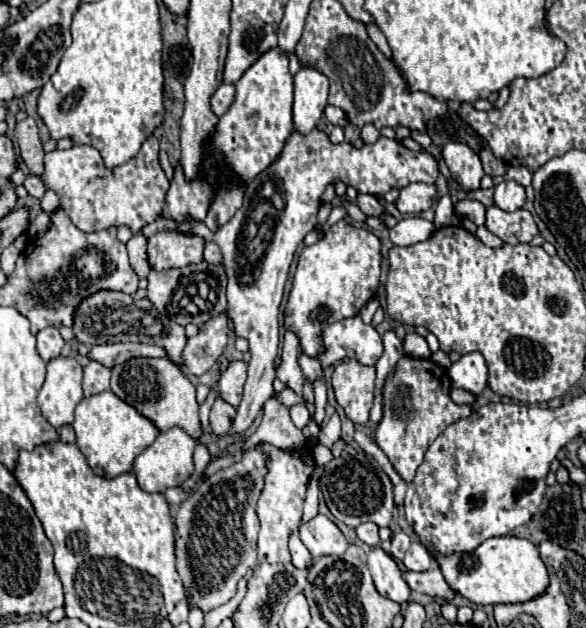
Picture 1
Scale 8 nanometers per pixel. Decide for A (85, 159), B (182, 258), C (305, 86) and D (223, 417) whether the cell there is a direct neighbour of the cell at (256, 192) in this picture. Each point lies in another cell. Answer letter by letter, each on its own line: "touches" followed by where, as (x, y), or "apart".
A: touches (151, 223)
B: touches (178, 230)
C: touches (304, 133)
D: touches (232, 420)

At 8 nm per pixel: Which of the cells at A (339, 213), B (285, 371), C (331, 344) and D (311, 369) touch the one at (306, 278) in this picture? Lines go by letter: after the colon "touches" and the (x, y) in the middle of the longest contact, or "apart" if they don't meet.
A: touches (333, 224)
B: touches (297, 337)
C: touches (328, 325)
D: touches (306, 354)

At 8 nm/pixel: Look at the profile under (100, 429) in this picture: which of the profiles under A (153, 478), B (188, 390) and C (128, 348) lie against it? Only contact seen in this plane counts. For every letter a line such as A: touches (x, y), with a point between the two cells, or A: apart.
A: touches (143, 450)
B: touches (136, 409)
C: apart

